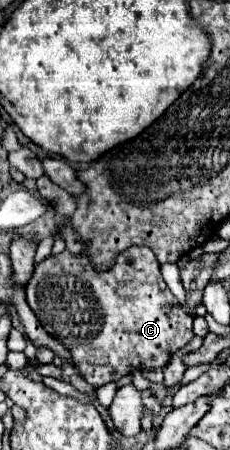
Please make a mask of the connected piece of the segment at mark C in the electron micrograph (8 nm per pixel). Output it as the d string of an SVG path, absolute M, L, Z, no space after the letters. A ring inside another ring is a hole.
M129 247L115 259L115 267L105 273L97 273L85 255L71 255L69 251L49 255L45 261L35 265L25 293L29 307L37 315L43 329L71 351L73 365L79 369L85 381L95 387L121 379L131 367L137 371L165 367L171 355L193 337L193 317L187 319L185 309L177 305L179 301L163 281L159 261L149 247ZM165 305L173 305L173 309L165 313ZM95 311L103 311L103 327L99 327L99 315L95 315Z

